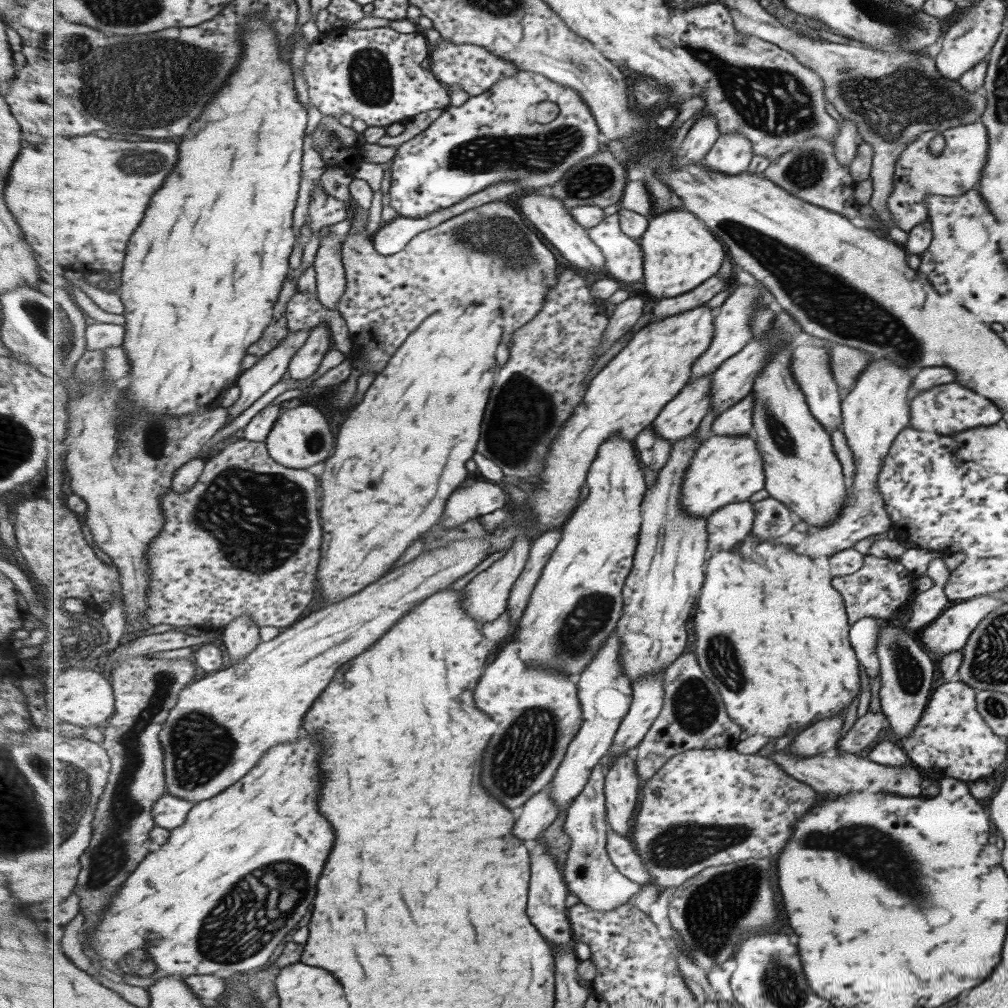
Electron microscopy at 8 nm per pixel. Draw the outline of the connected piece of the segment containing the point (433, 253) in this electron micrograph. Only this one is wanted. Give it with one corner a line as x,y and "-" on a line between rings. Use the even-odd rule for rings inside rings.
501,200
488,202
417,234
406,245
405,250
391,257
378,256
373,237
367,237
365,231
349,235
345,237
342,256
347,285
337,309
341,311
354,336
356,352
365,354
362,374
381,374
405,342
405,338
418,330
425,318
443,310
444,304
445,308
463,302
487,304
487,298
493,298
495,306
501,310
501,329
507,329
503,346
510,352
513,341
511,336
540,314
547,296
558,286
560,276
559,262
555,260
553,252
541,242
537,232
525,226
521,214

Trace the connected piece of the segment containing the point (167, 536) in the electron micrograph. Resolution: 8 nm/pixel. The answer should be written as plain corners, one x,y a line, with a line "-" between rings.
242,438
239,441
229,443
223,449
223,452
215,458
206,458
205,470
197,480
194,488
189,492
177,493
175,490
167,492
163,498
163,511
166,514
166,525
162,534
151,545
149,557
149,570
151,570
151,580
149,585
149,598
147,598
147,610
145,617
151,623
170,624
174,628
184,629
188,626
209,626
213,631
223,630
231,621
239,615
251,615
259,626
275,626
283,628
295,625
299,618
303,616
303,612
311,606
311,602
315,600
315,570
319,564
319,548
321,548
321,536
323,536
323,528
321,528
321,516
319,516
319,508
321,508
321,500
319,500
319,480
315,474
307,472
306,469
287,468
270,455
266,442
250,441

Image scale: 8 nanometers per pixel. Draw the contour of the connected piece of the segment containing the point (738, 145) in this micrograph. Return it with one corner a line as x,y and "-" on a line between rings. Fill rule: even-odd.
735,132
721,135
702,164
723,174
741,174
749,168
753,156
753,142
743,132

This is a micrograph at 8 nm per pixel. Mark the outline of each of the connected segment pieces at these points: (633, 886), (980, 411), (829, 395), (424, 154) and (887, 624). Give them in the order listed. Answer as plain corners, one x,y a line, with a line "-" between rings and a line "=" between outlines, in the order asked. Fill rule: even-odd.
598,765
591,774
590,781
583,789
582,794
568,809
565,832
571,836
571,848
563,874
569,886
570,894
579,896
581,903
591,906
593,910
611,912
619,908
621,904
632,902
642,885
633,882
624,876
612,864
612,859
607,850
607,836
610,828
607,828
608,812
606,809
606,775
603,766
=
945,384
943,386
933,386
931,390
917,394
909,400
909,426
913,430
931,431
935,434
952,435
975,426
991,426
995,424
1001,413
995,404
991,404
987,398
959,386
959,384
=
802,344
795,348
794,360
791,362
791,369
794,370
795,378
802,386
806,395
811,414
830,433
835,428
841,428
839,392
835,380
829,370
829,352
827,345
816,346
813,344
=
531,71
501,77
490,92
470,96
461,107
449,105
425,131
398,148
390,168
390,205
401,217
425,218
499,182
517,182
523,188
519,195
537,192
543,186
555,186
573,166
601,152
601,132
591,107
583,101
577,89
-
541,102
558,105
558,116
550,123
537,122
535,112
=
880,620
875,654
879,664
880,712
887,719
893,733
906,738
911,729
915,729
915,723
919,722
919,715
923,713
932,690
933,662
920,646
915,634
909,633
903,625
892,624
890,620

